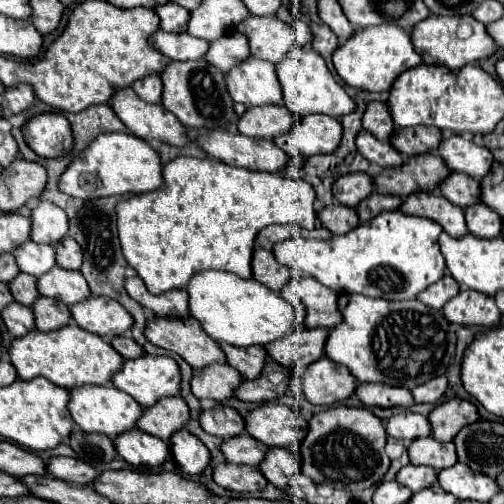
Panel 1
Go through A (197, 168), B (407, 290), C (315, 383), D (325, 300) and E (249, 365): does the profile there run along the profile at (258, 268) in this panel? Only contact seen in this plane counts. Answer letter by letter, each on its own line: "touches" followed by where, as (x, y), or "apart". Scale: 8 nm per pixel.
A: touches (251, 260)
B: touches (280, 262)
C: apart
D: touches (285, 284)
E: apart

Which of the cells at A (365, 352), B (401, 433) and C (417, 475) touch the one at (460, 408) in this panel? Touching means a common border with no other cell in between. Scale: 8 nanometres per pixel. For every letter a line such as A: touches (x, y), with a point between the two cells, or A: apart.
A: apart
B: touches (429, 425)
C: apart

